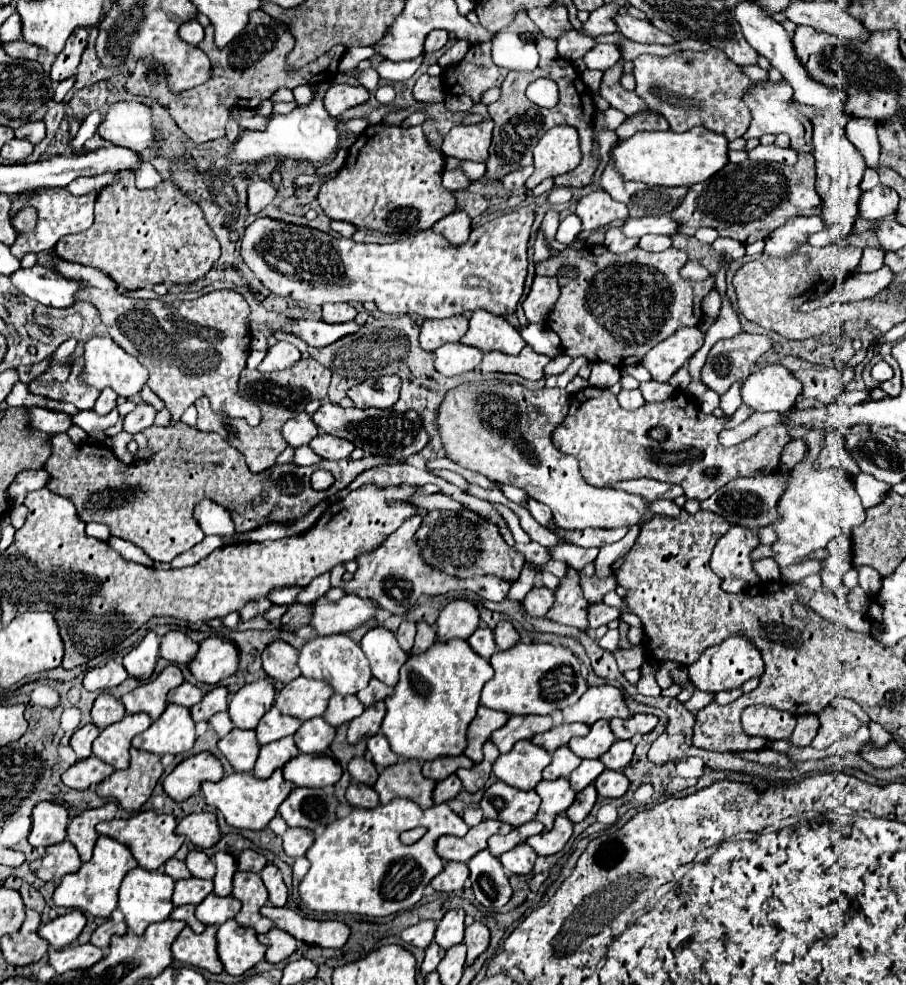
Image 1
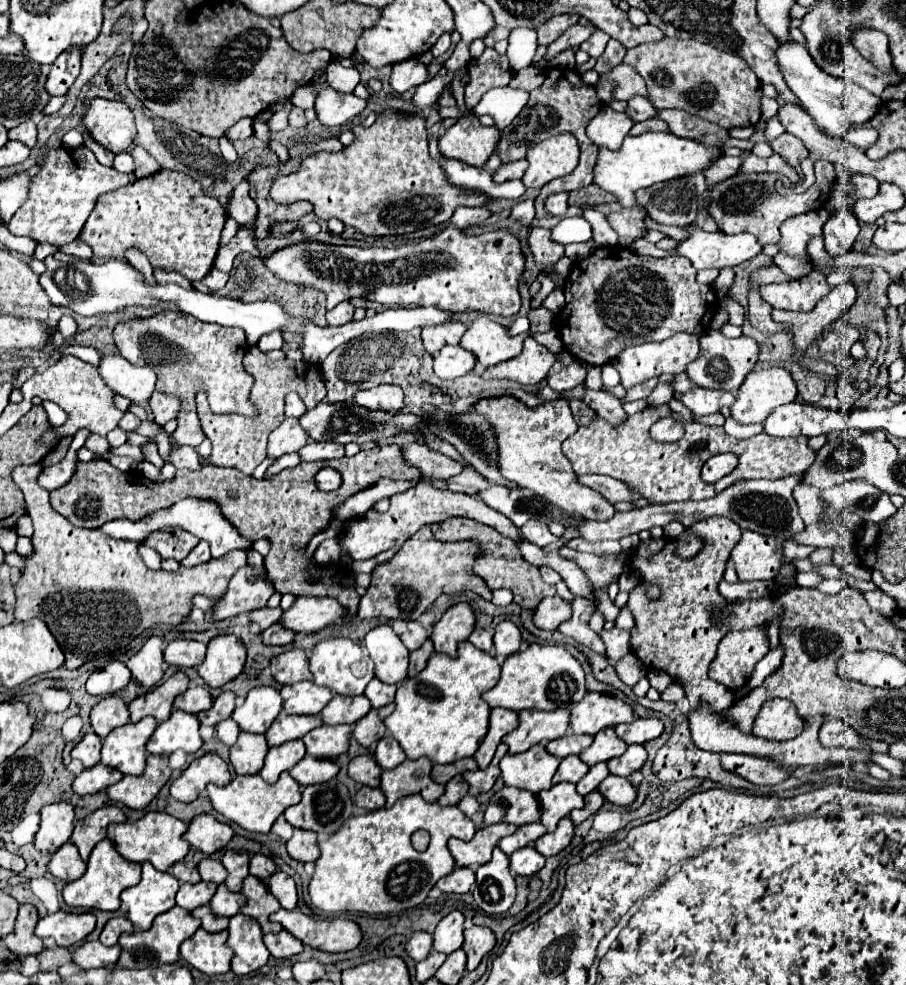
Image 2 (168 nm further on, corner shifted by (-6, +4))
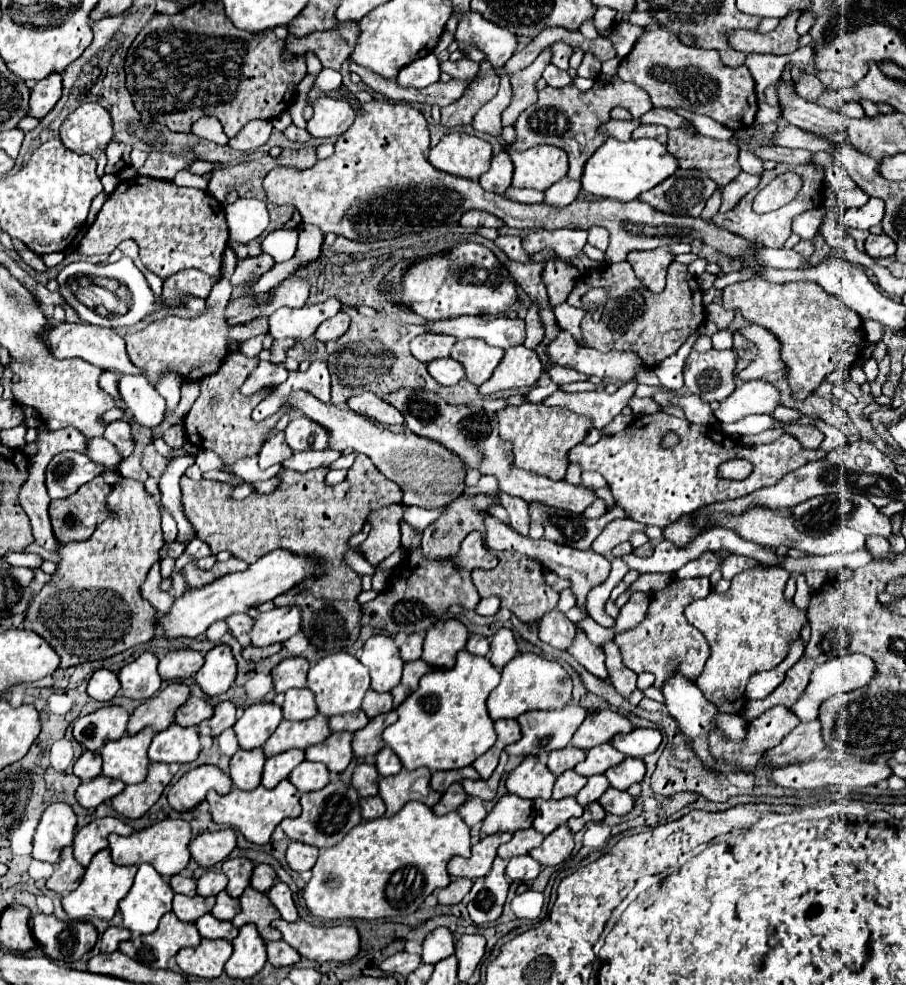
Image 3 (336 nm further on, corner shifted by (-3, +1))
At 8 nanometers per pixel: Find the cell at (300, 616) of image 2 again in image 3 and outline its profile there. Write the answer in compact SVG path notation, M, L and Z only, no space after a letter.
M277 607L269 613L261 613L249 631L251 645L265 647L273 643L283 643L301 631L301 609Z

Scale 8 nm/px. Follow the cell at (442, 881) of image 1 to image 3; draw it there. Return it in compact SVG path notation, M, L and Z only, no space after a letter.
M453 879L445 889L437 889L435 891L435 897L439 899L439 903L443 903L443 905L455 905L455 903L459 903L467 893L469 893L469 889L471 889L471 885L473 885L473 881L469 881L469 879Z

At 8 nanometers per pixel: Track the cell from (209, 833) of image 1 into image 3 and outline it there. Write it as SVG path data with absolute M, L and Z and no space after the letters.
M221 829L213 833L201 833L191 839L189 851L191 857L201 865L201 867L213 867L219 861L225 861L229 853L235 849L235 831L233 829Z

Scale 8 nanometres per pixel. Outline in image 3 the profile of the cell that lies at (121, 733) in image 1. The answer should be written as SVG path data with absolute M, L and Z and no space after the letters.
M145 727L137 735L123 735L117 741L109 741L101 749L103 773L123 783L141 783L147 775L147 747L153 735L153 729Z

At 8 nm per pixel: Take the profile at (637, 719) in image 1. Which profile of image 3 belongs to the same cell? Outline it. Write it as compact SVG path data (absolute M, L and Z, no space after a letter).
M633 729L629 735L613 737L613 747L627 757L643 759L647 753L653 753L661 743L661 733L657 729Z

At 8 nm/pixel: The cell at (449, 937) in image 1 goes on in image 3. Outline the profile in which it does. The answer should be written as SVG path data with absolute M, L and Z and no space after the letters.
M437 927L431 931L425 941L423 941L423 953L421 959L423 963L439 963L441 959L449 957L455 953L455 943L453 943L453 933L449 927Z

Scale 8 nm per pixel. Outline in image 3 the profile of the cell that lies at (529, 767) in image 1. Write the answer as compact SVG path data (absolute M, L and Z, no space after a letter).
M525 757L513 771L507 775L507 791L523 799L549 799L555 783L555 775L549 773L537 757Z

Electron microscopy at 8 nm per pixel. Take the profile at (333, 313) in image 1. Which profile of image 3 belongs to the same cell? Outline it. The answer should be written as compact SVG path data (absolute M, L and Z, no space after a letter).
M339 311L335 317L323 321L323 323L317 327L317 333L315 333L315 335L317 335L319 341L327 343L327 341L331 341L331 339L339 339L347 329L349 329L349 315L343 313L343 311Z

